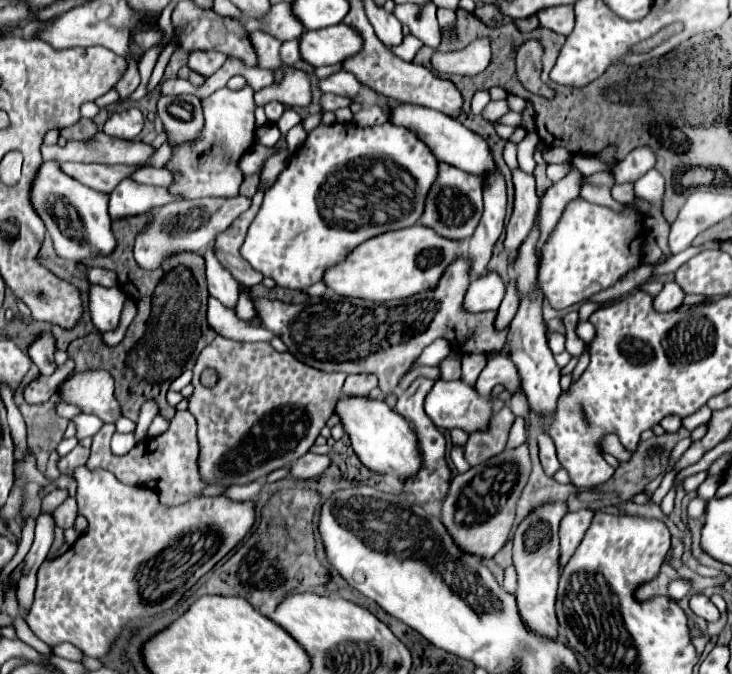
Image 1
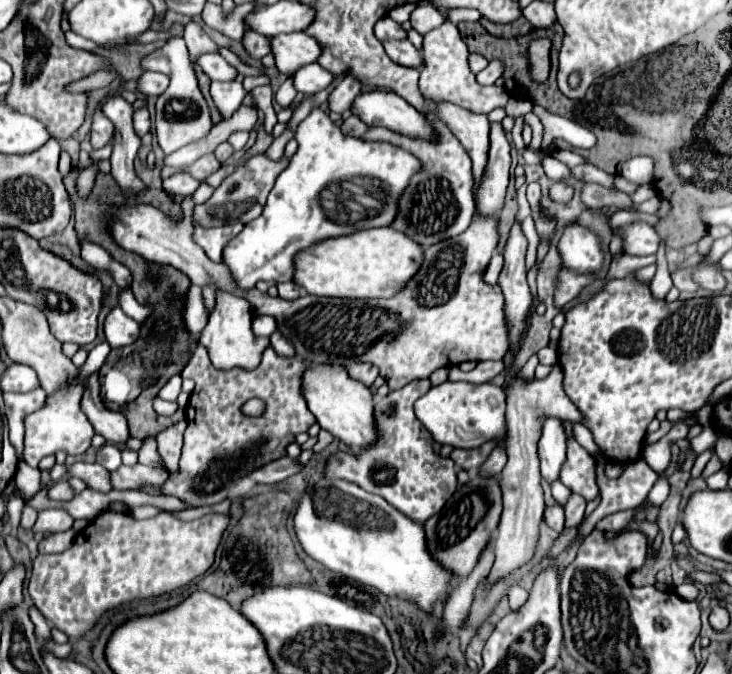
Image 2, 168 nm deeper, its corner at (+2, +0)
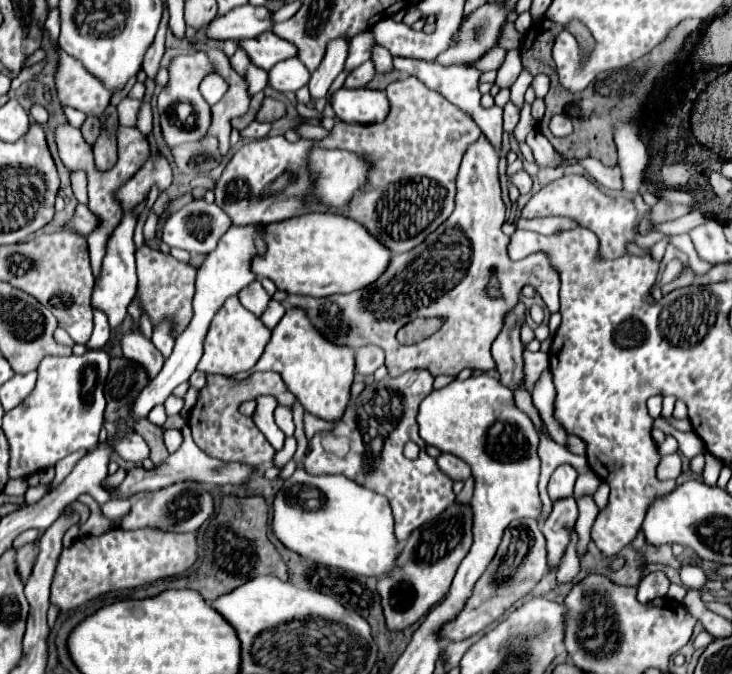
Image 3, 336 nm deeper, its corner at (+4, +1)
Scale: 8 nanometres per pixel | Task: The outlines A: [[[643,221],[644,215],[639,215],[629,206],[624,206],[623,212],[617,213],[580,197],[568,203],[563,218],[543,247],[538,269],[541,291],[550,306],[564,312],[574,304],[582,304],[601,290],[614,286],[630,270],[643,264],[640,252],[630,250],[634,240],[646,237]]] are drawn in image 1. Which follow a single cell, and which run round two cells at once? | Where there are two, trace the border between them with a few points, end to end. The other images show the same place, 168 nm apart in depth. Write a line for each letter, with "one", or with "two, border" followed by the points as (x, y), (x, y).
A: one

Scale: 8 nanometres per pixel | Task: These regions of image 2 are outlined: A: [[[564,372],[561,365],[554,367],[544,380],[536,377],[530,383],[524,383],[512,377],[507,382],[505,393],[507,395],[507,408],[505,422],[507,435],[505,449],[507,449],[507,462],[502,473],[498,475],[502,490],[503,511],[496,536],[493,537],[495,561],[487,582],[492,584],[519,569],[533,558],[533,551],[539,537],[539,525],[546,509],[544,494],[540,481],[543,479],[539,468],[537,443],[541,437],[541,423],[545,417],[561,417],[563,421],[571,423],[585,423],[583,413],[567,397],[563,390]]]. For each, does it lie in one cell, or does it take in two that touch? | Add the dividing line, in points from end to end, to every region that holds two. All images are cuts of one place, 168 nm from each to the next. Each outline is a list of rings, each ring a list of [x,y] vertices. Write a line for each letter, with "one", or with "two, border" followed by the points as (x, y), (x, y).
A: one

